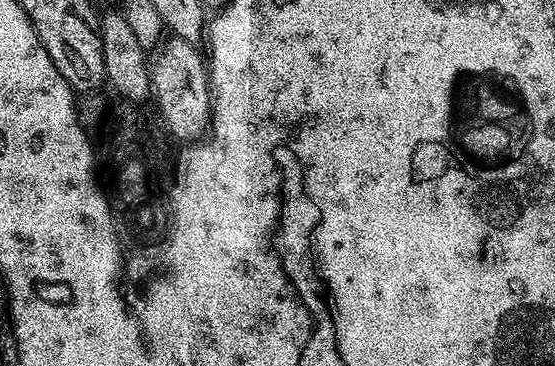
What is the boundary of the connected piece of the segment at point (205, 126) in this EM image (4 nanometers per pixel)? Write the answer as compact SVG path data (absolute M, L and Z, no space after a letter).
M168 37L155 48L150 59L151 98L156 99L155 110L167 115L171 138L180 141L199 141L205 138L212 121L212 90L208 81L205 58L191 43Z

